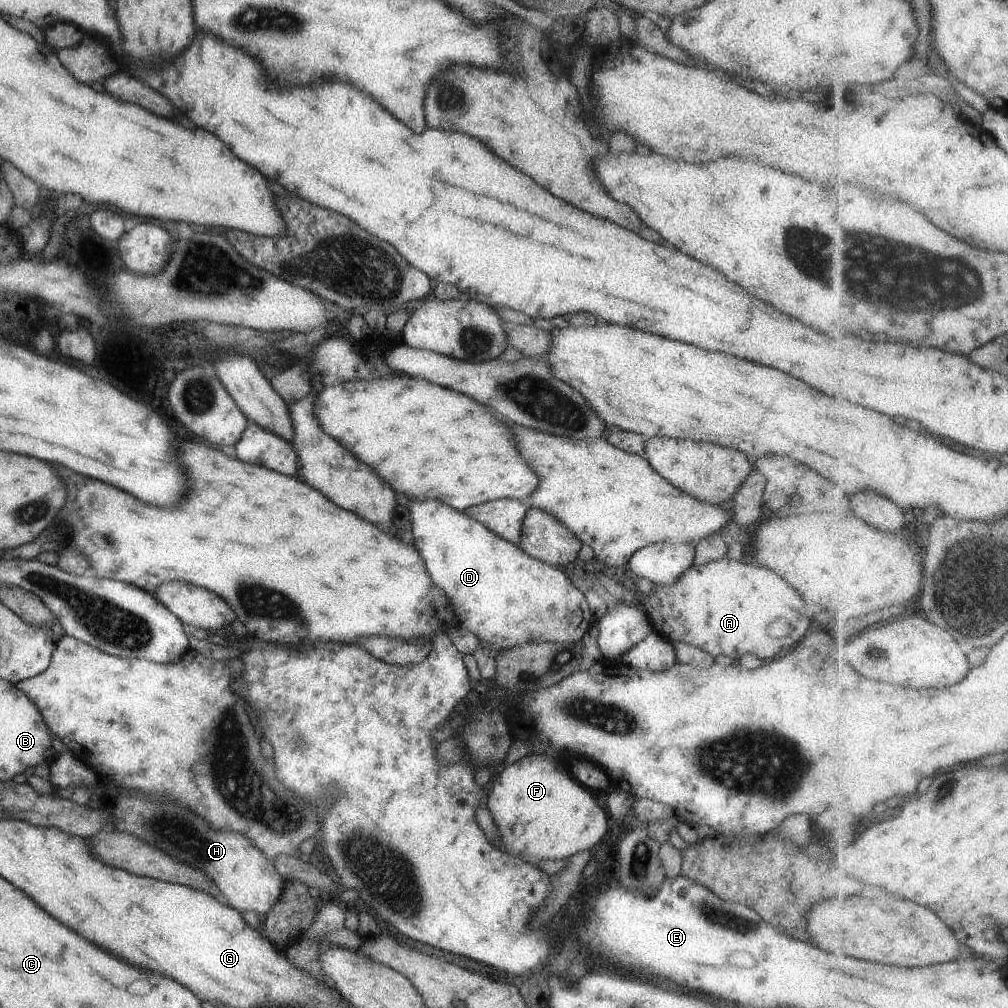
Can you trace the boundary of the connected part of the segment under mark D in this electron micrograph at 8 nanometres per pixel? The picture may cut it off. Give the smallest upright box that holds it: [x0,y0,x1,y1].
[407,500,597,652]

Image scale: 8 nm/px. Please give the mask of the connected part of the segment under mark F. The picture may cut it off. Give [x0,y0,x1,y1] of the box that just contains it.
[487,754,608,862]

